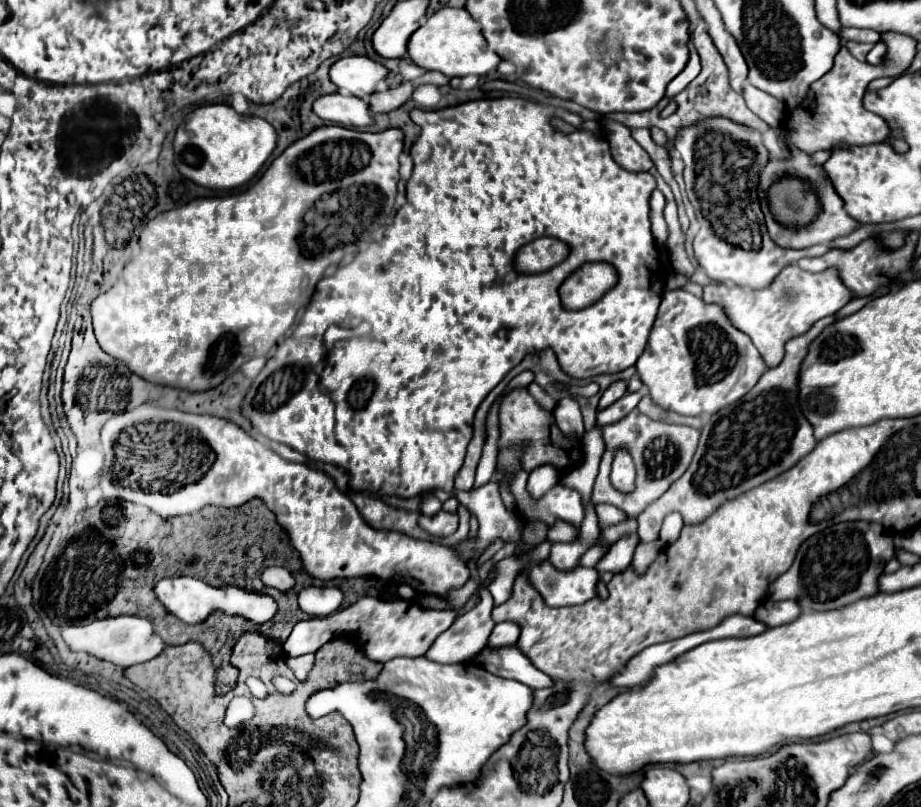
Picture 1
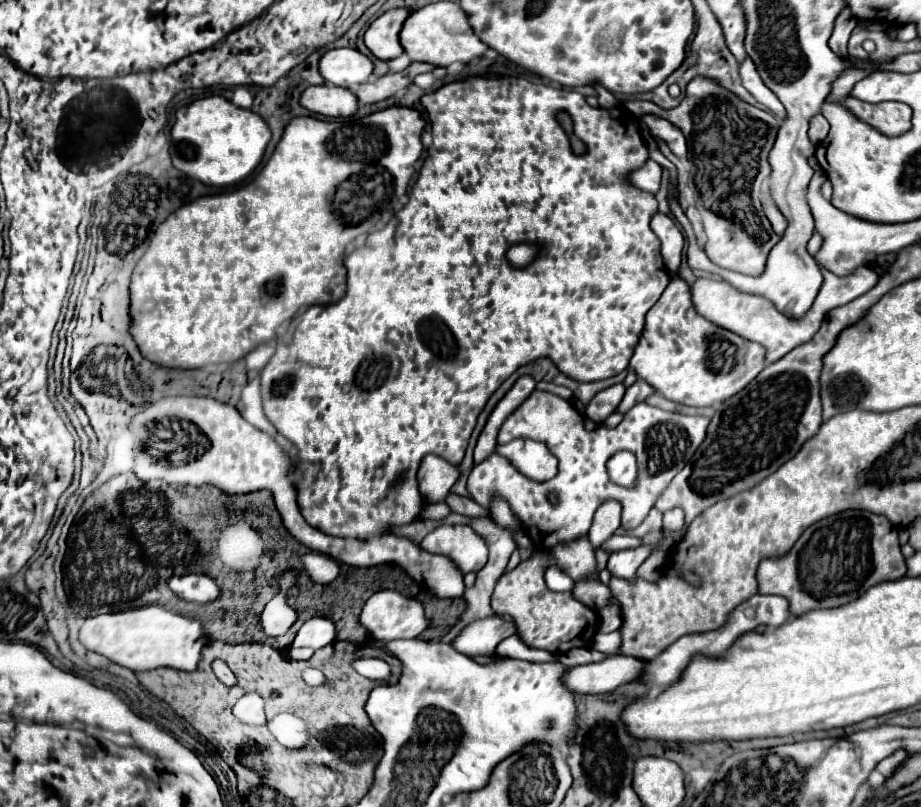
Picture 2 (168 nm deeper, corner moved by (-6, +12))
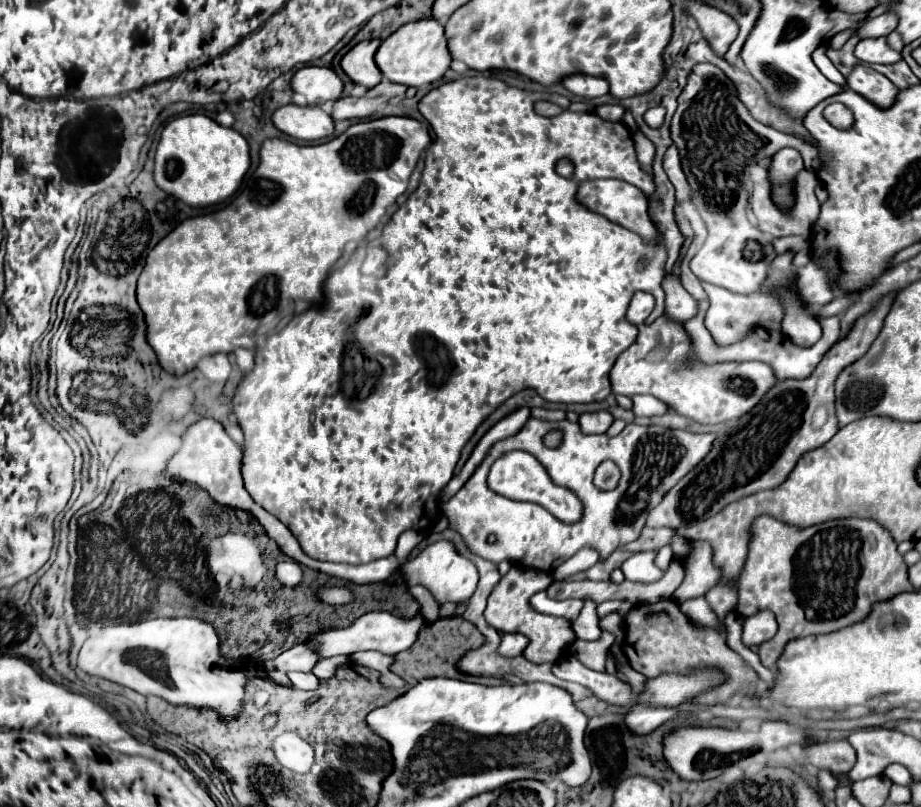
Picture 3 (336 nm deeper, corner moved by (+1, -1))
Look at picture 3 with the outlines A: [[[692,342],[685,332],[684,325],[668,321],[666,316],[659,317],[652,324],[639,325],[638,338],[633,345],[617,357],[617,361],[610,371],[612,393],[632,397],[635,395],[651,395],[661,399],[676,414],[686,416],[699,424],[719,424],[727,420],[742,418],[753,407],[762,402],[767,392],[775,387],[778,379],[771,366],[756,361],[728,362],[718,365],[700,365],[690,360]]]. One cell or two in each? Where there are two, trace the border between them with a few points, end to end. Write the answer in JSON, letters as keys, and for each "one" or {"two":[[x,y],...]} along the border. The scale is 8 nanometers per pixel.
{"A":"one"}

